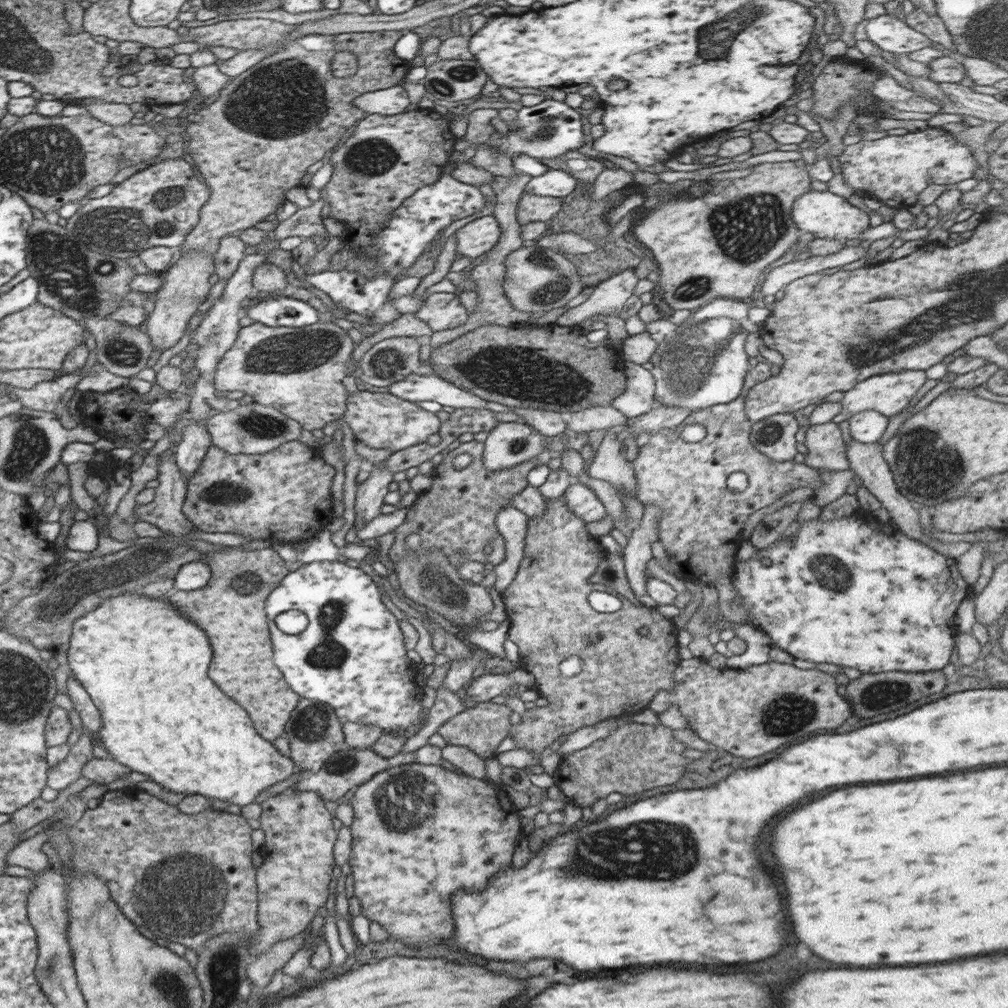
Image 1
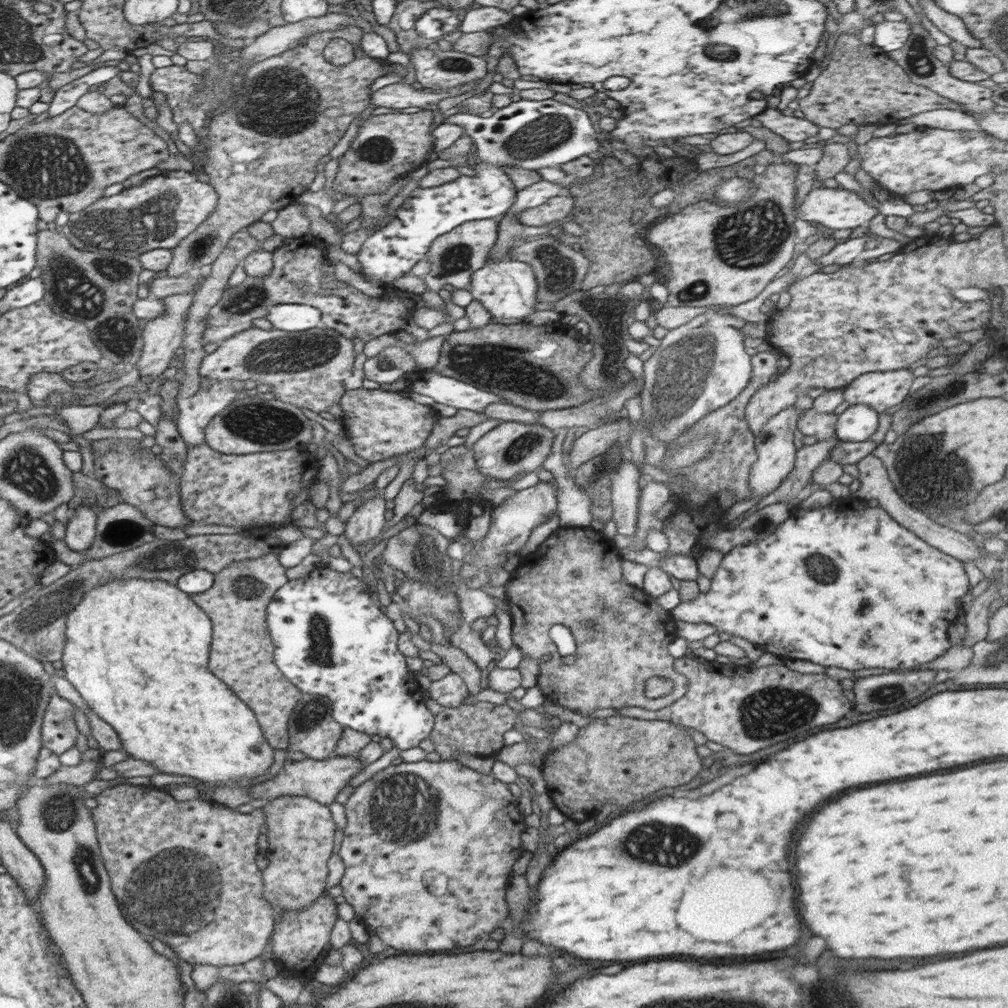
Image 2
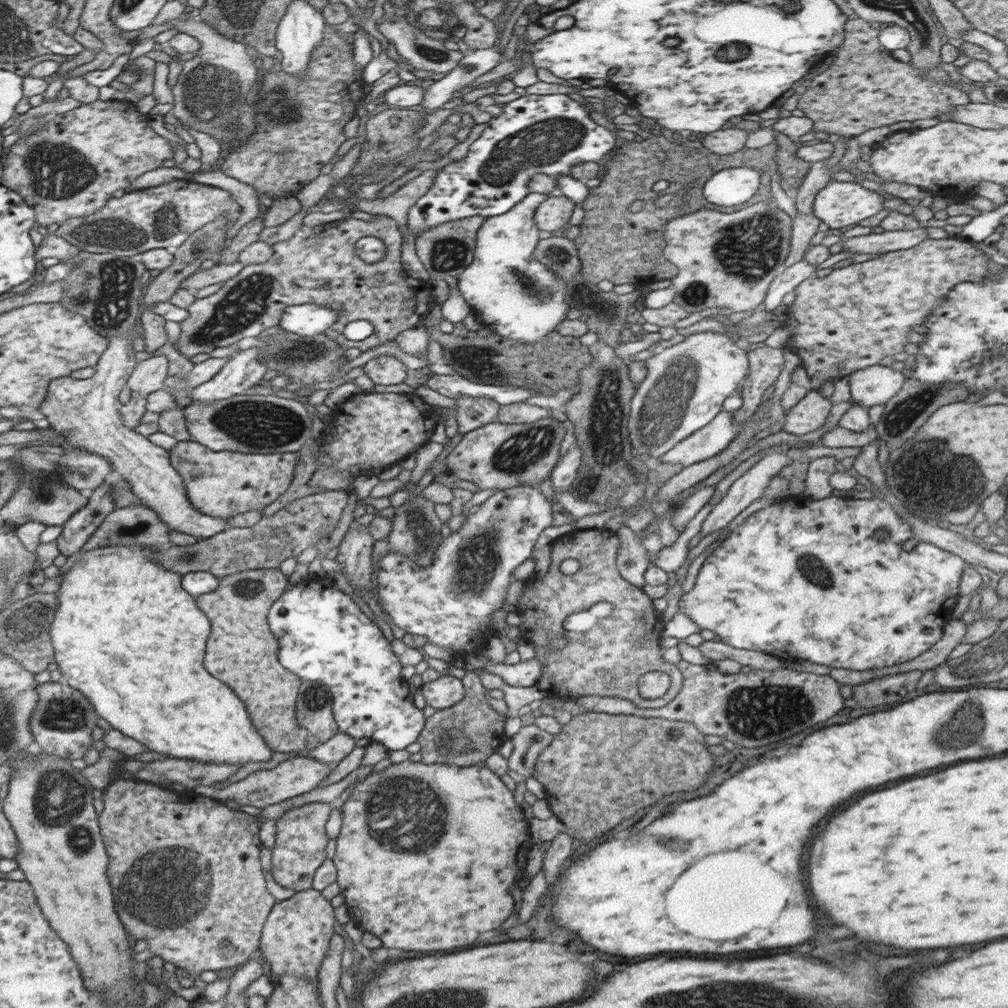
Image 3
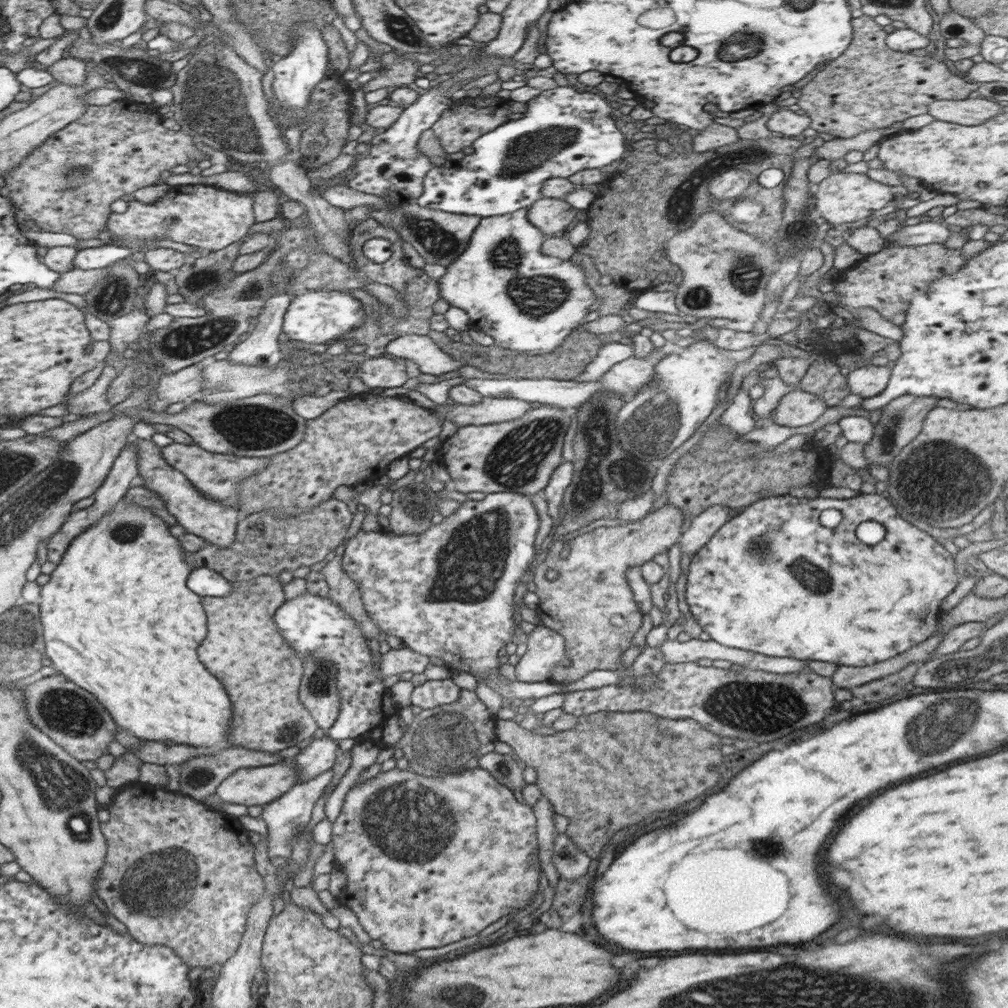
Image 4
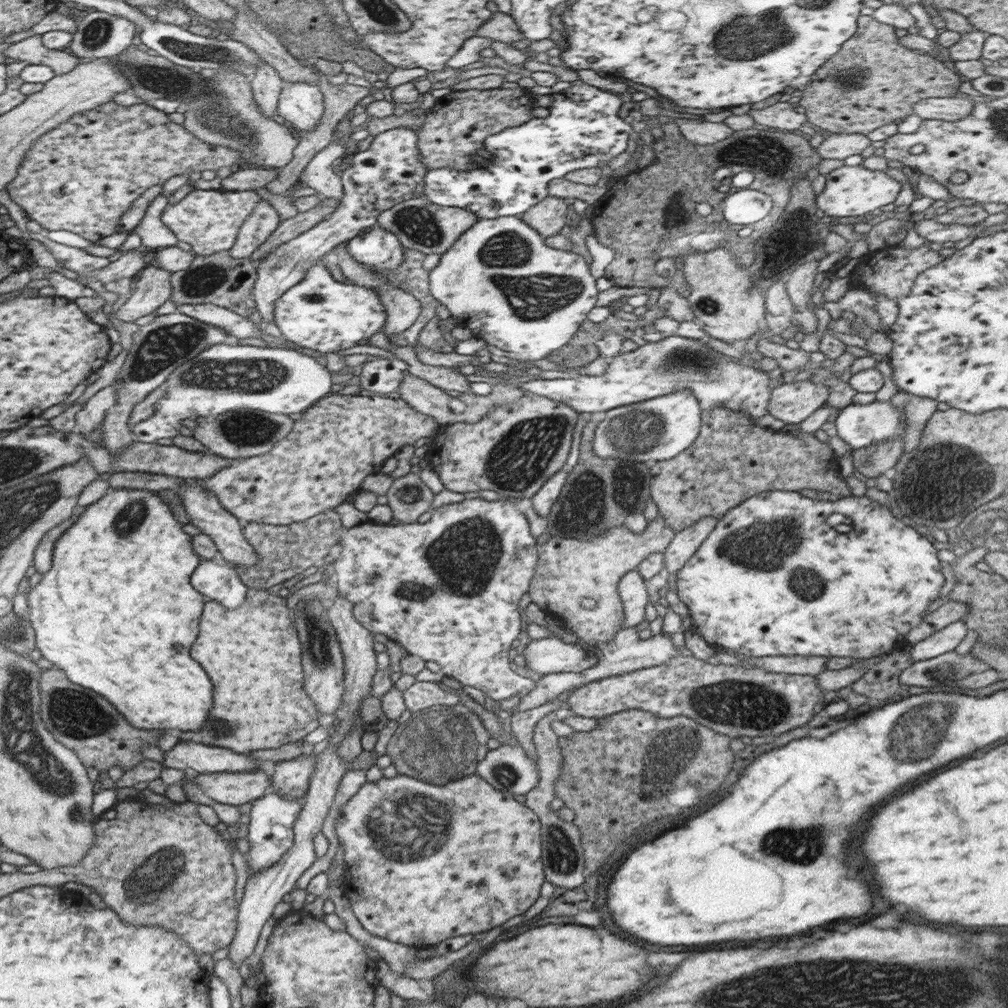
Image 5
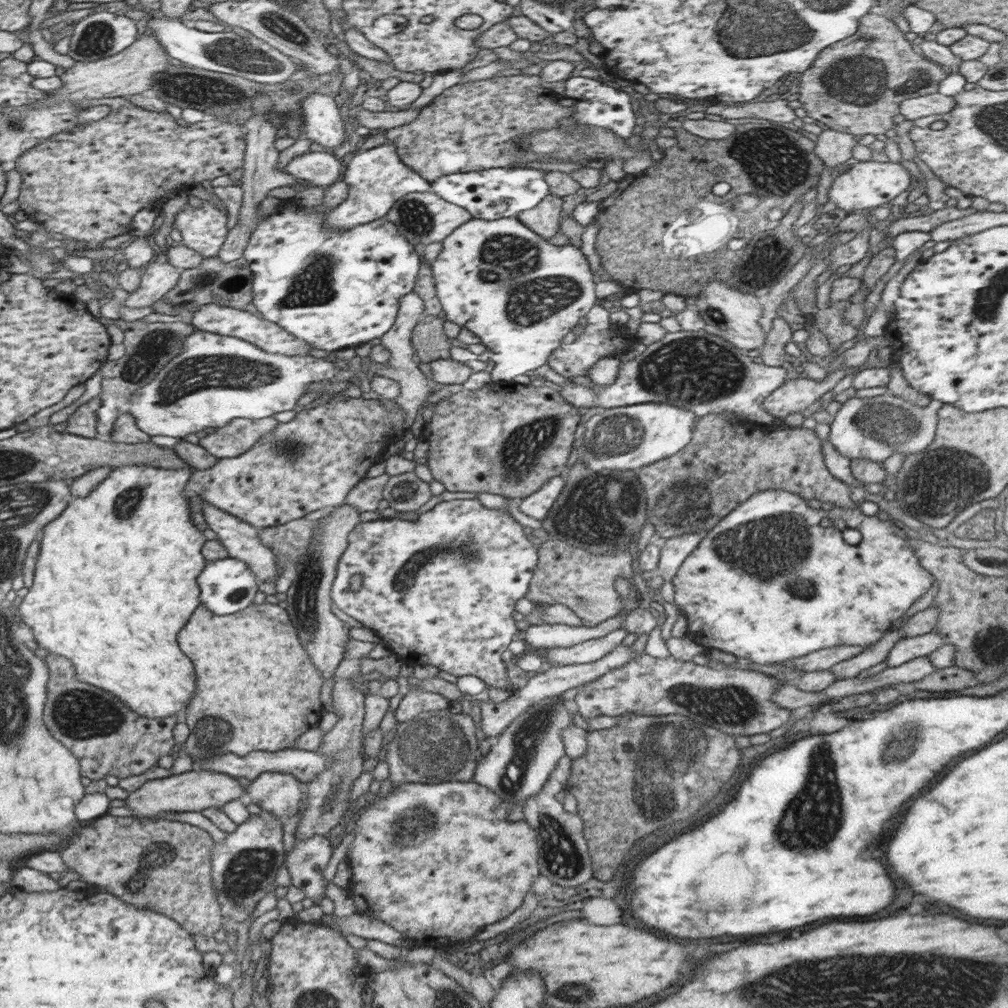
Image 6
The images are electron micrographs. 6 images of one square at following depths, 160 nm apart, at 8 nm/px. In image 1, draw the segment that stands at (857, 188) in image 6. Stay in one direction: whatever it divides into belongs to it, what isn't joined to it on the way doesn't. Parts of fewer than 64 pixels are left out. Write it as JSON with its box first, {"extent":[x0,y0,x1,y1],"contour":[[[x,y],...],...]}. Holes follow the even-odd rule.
{"extent":[791,191,880,240],"contour":[[[809,191],[800,196],[793,204],[791,219],[802,233],[810,232],[815,238],[830,238],[830,240],[873,239],[880,232],[871,231],[870,217],[866,211],[858,209],[842,196],[827,192]]]}

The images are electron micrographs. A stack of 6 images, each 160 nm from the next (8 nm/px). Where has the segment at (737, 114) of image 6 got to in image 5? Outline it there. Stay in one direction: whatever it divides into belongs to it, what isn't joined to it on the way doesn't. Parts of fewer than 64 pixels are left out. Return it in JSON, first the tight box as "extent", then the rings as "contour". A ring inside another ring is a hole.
{"extent":[746,101,807,132],"contour":[[[778,101],[763,109],[750,109],[746,114],[758,125],[787,132],[799,130],[800,126],[807,121],[805,114],[796,112],[788,101]]]}

